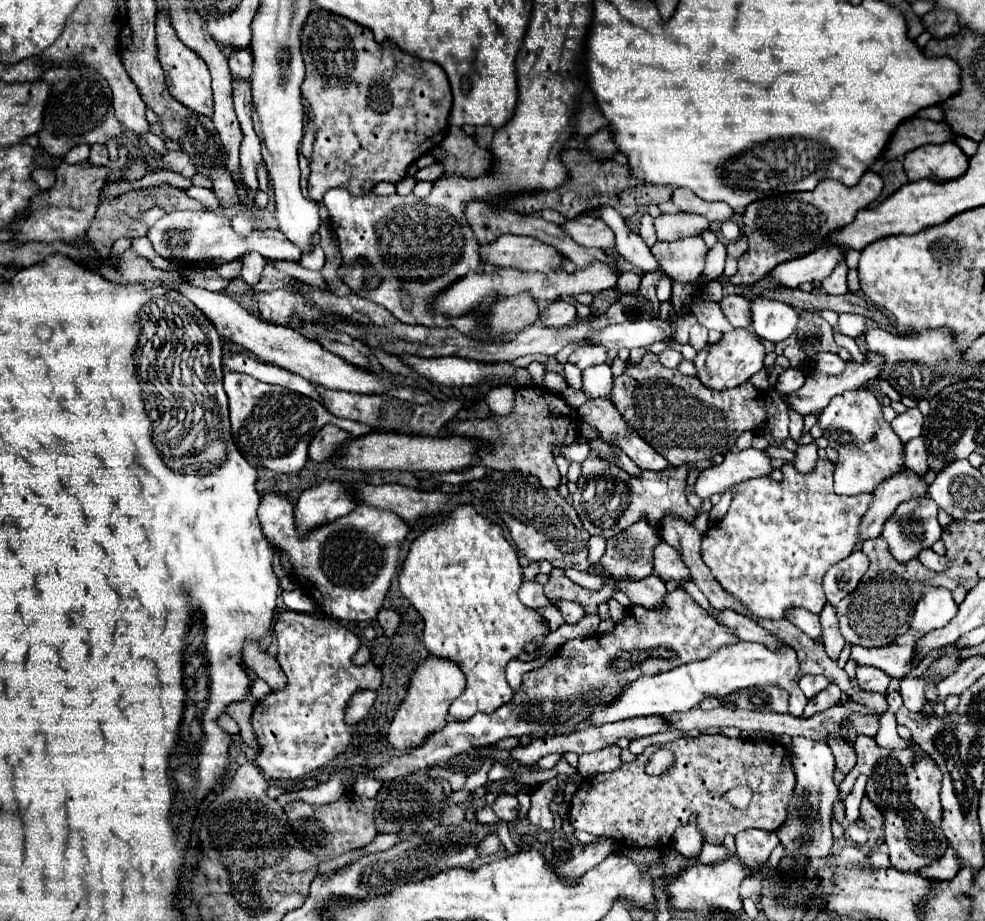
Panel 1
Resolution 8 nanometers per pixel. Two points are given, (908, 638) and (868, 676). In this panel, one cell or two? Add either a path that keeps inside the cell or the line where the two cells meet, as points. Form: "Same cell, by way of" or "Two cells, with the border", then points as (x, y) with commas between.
Two cells, with the border (857, 666), (876, 667), (877, 669), (884, 671), (889, 677), (892, 678)

